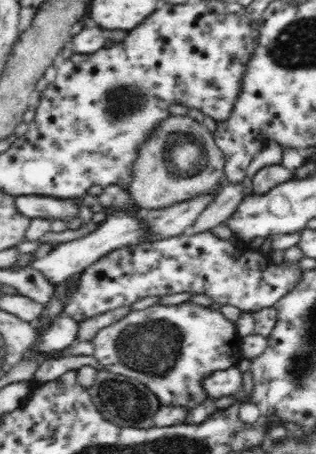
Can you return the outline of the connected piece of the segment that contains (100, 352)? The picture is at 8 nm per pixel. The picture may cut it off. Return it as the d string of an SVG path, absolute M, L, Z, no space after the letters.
M189 302L178 305L154 304L142 310L132 310L120 321L101 329L91 339L94 344L93 356L101 365L101 369L137 379L156 394L161 407L179 405L185 407L188 412L198 407L208 396L202 386L204 377L238 366L243 359L243 353L237 349L240 341L241 337L234 322L226 319L220 310Z

